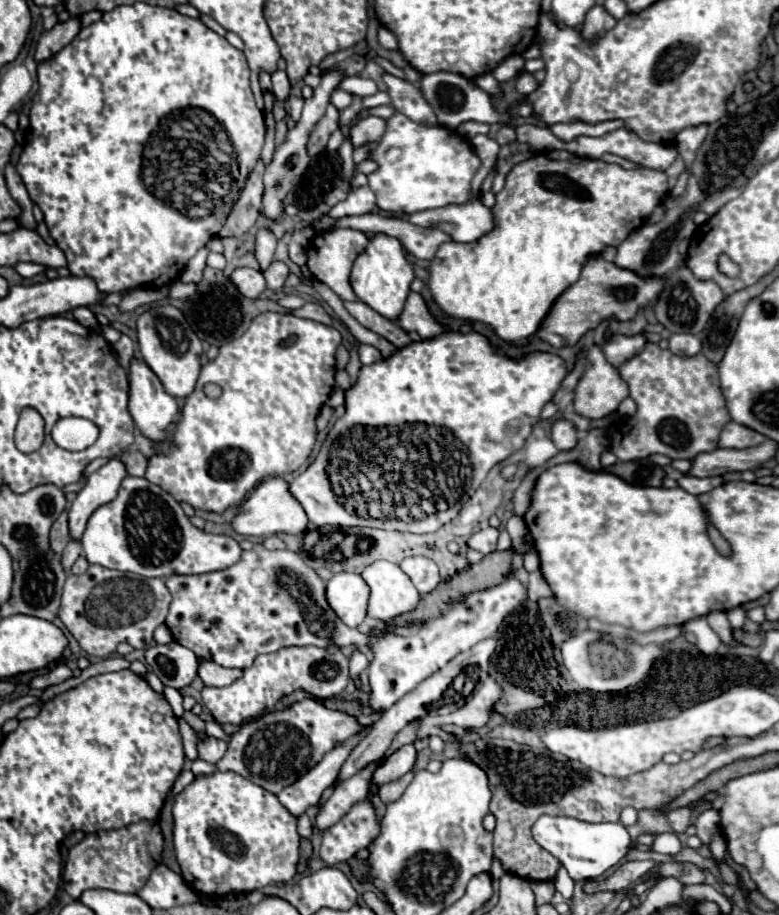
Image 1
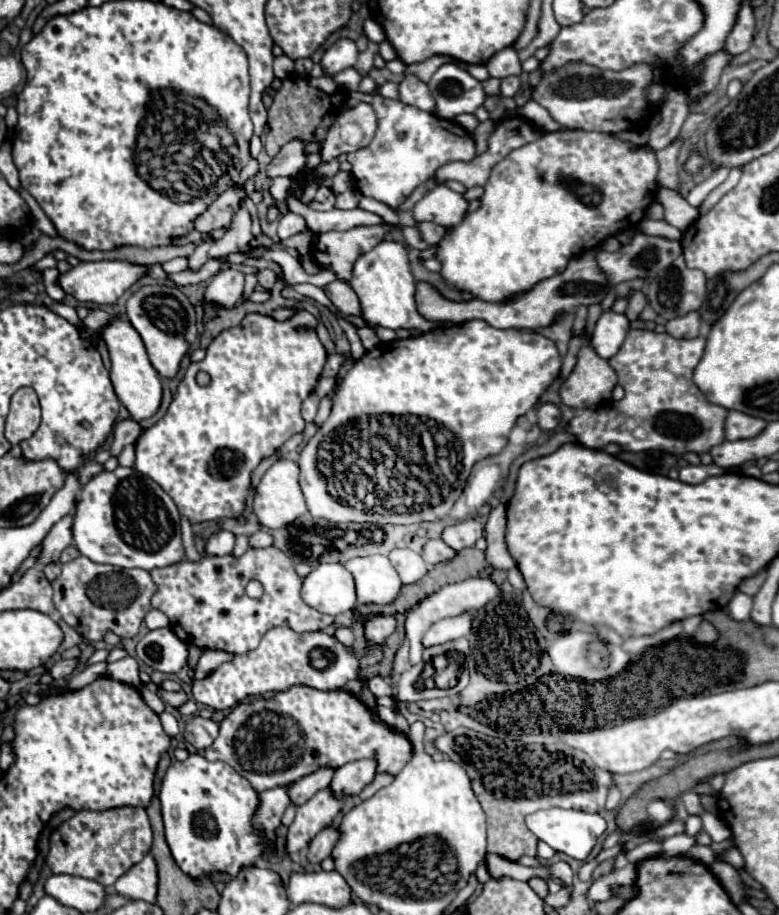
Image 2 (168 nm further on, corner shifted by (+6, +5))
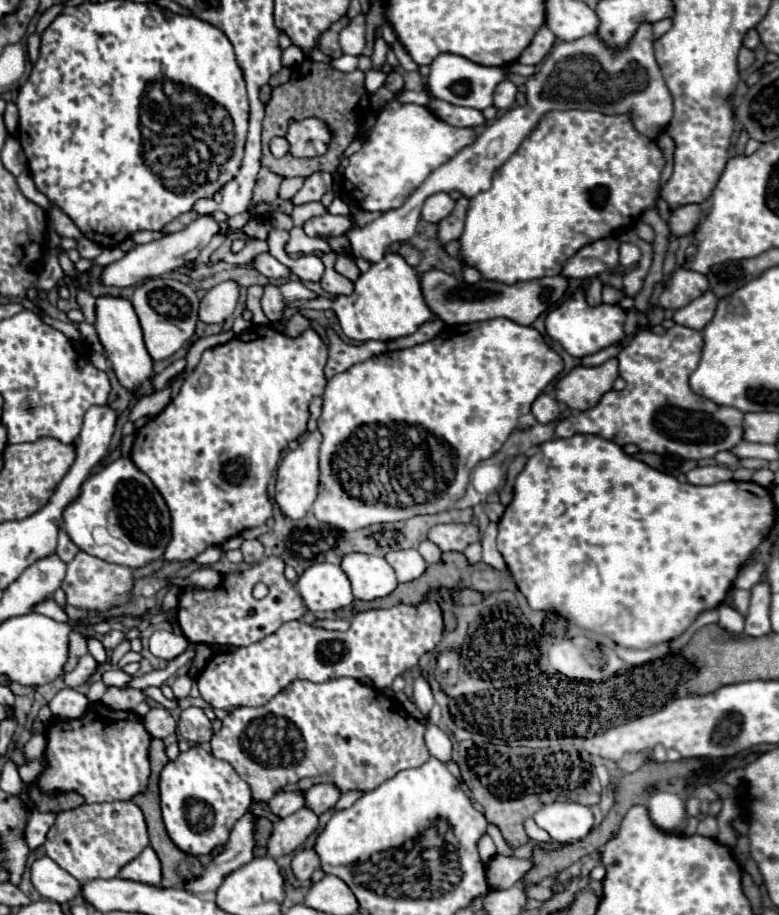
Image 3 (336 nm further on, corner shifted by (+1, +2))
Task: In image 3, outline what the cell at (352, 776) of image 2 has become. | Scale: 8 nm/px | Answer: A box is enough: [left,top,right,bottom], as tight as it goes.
[304,785,340,815]

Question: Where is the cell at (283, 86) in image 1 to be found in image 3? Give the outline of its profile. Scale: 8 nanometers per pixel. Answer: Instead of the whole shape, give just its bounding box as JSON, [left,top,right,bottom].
[282,45,306,67]

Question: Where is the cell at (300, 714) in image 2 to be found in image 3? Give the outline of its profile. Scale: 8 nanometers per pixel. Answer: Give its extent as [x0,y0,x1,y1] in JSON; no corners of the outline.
[210,677,430,801]

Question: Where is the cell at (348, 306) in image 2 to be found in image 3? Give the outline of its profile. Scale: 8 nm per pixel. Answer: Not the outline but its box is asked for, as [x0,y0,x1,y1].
[320,255,354,295]

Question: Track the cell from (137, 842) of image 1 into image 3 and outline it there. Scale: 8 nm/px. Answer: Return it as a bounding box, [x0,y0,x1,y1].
[44,801,148,883]

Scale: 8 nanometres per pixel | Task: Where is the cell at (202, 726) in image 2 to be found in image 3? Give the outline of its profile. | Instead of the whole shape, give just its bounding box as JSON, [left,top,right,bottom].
[178,707,212,745]

